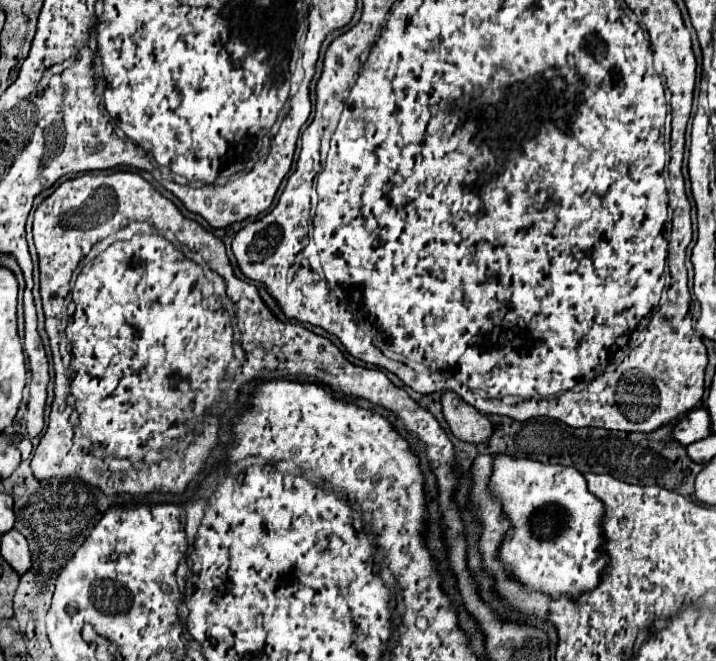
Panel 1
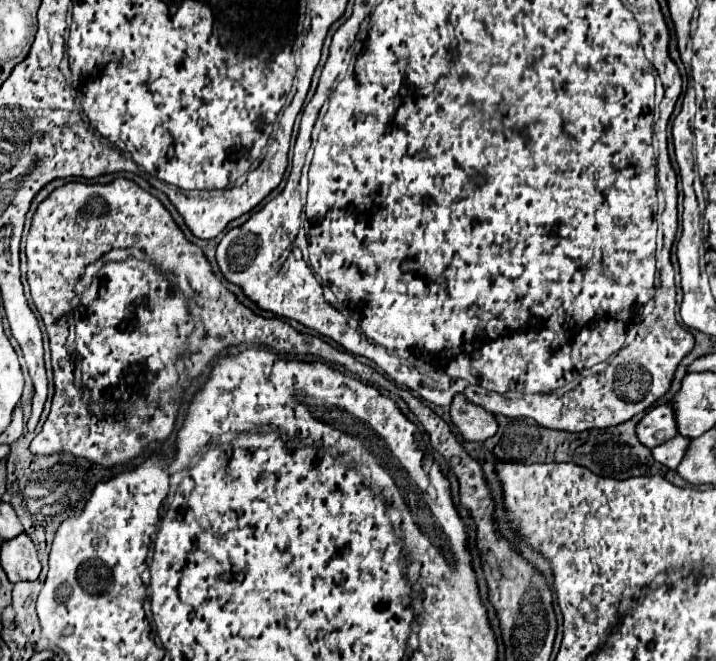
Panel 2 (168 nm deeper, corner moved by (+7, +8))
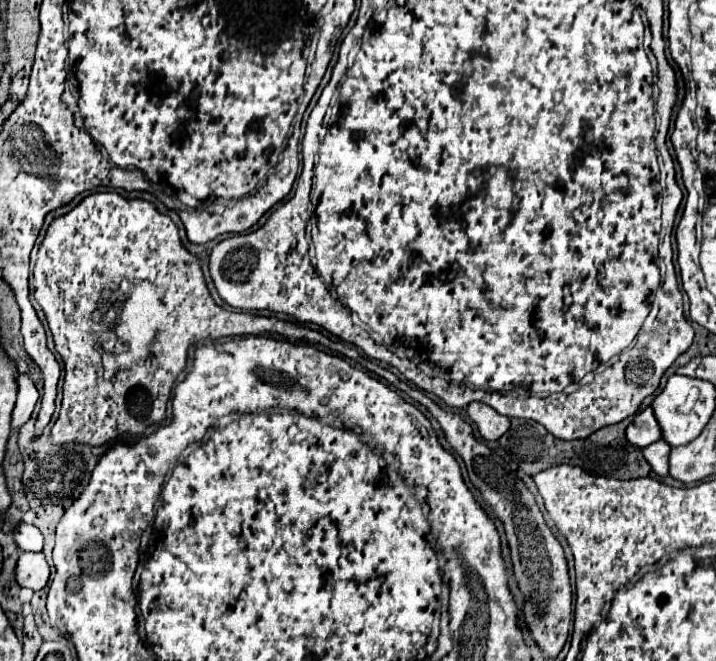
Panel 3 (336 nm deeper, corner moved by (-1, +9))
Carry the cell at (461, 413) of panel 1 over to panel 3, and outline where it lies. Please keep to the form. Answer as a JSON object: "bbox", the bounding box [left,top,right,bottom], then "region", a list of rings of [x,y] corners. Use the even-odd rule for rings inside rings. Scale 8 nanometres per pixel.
{"bbox":[468,403,510,441],"region":[[[470,403],[468,405],[468,417],[476,423],[480,435],[488,441],[496,441],[500,439],[508,427],[510,427],[510,419],[500,415],[498,411],[494,411],[492,407],[488,407],[486,403]]]}

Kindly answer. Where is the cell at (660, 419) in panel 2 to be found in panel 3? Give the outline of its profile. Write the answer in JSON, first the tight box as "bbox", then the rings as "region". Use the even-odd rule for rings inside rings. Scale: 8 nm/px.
{"bbox":[626,407,662,447],"region":[[[646,407],[636,415],[634,423],[630,423],[626,429],[626,437],[628,441],[632,441],[632,445],[638,445],[638,447],[646,447],[662,439],[662,429],[654,417],[652,407]]]}

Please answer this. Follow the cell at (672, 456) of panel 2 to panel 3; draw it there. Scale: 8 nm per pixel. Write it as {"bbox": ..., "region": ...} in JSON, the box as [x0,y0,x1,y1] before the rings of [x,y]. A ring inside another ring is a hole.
{"bbox":[644,441,670,477],"region":[[[656,441],[648,447],[644,447],[644,457],[646,461],[652,465],[652,469],[660,475],[660,477],[666,477],[668,475],[668,459],[670,459],[670,445],[666,441]]]}

